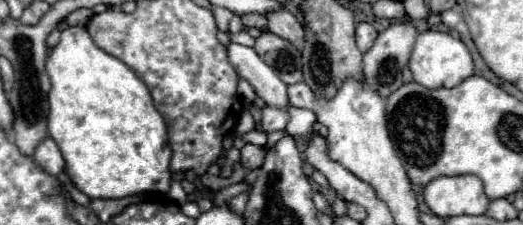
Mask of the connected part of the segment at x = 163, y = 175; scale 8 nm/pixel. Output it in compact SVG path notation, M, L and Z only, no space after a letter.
M67 27L61 31L61 41L51 49L49 57L47 57L47 75L51 81L51 91L49 91L49 119L47 119L47 127L49 127L49 135L53 137L53 141L57 143L57 147L61 149L61 155L65 159L65 173L71 177L73 185L83 191L87 197L91 199L119 199L119 197L127 197L127 195L135 195L135 193L143 193L143 191L161 191L167 193L169 191L169 183L171 183L171 173L169 173L169 159L171 159L171 149L169 149L169 141L167 141L167 127L163 117L159 115L159 111L153 105L153 99L149 95L149 89L145 87L145 83L141 83L141 79L117 57L105 53L103 49L99 49L89 31L85 27Z

